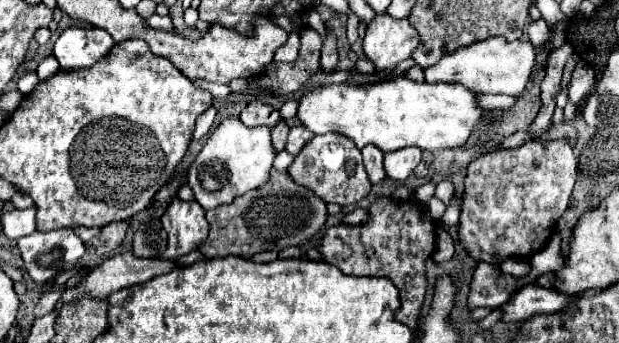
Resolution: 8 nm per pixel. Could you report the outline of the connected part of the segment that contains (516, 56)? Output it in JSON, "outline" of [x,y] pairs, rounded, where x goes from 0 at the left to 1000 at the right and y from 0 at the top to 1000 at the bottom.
{"outline":[[[795,105],[779,122],[766,122],[750,146],[737,146],[721,157],[704,192],[685,198],[688,239],[727,239],[727,245],[750,245],[753,257],[766,262],[769,274],[821,274],[837,280],[847,268],[850,233],[856,222],[863,187],[863,128],[856,117],[830,117],[821,122],[811,105]]]}

